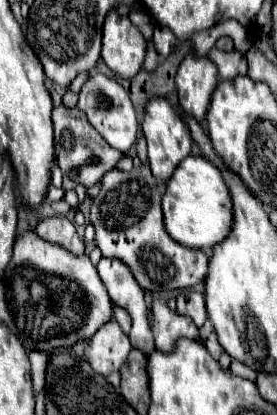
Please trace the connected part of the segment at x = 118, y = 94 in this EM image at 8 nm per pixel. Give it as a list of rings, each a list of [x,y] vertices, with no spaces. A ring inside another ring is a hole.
[[[94,73],[82,87],[80,91],[80,101],[78,101],[78,107],[86,113],[90,125],[104,137],[104,141],[126,153],[132,143],[136,141],[136,133],[138,133],[138,119],[136,119],[136,111],[132,107],[132,101],[126,93],[126,89],[116,83],[114,79],[108,79],[106,75],[100,75],[100,73]]]

